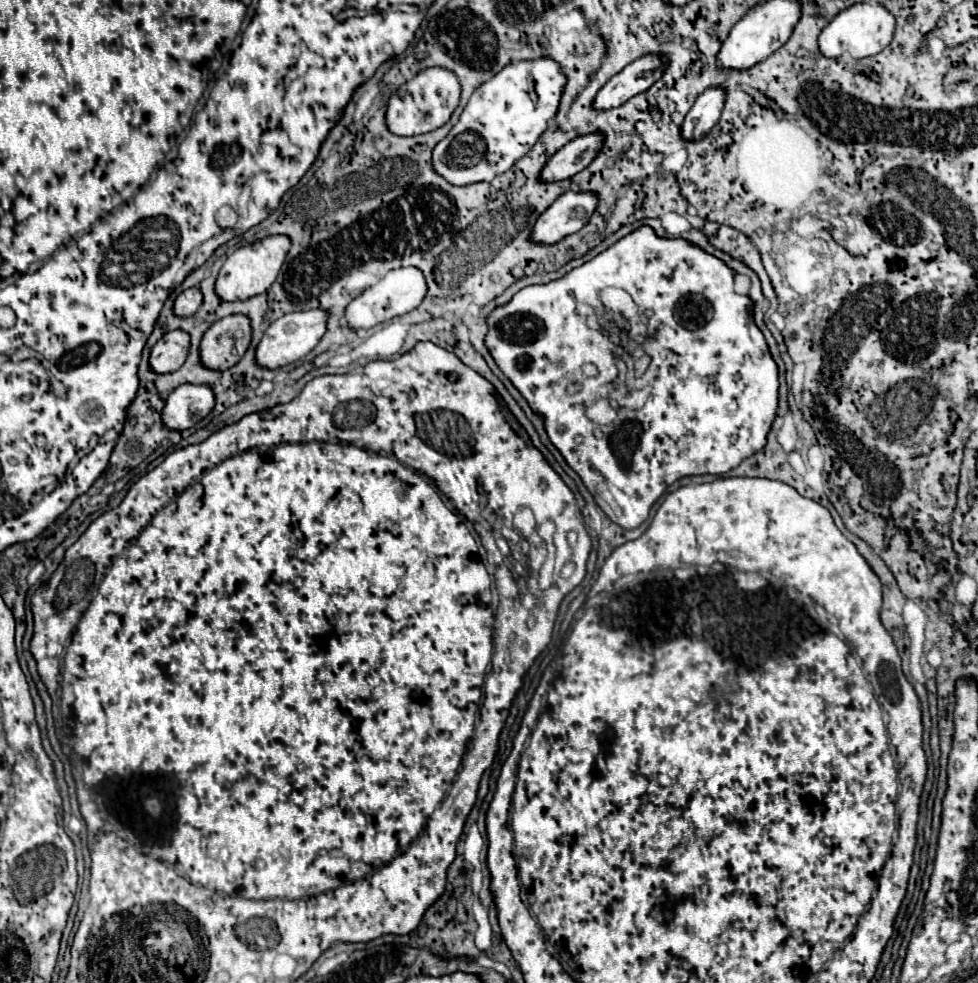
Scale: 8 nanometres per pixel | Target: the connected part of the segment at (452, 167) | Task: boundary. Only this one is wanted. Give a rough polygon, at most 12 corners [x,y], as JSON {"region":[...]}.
{"region":[[552,57],[506,65],[434,147],[454,185],[506,173],[566,81]]}

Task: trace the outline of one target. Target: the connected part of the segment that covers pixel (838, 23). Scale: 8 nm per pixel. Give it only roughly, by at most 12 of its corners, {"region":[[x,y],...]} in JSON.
{"region":[[872,3],[838,13],[820,33],[824,57],[880,53],[894,17]]}

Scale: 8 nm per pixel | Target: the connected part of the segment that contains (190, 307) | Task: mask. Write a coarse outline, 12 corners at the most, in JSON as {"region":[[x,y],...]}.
{"region":[[192,287],[178,295],[174,313],[190,317],[202,305],[202,291]]}

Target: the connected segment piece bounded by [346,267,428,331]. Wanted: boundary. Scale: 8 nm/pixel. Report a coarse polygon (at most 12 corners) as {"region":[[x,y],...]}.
{"region":[[414,267],[394,269],[346,309],[356,331],[416,309],[428,293]]}

